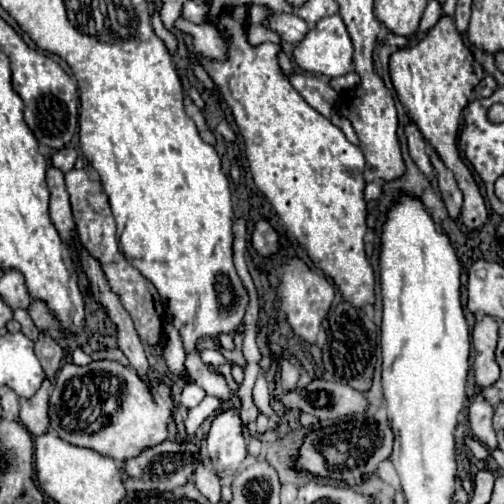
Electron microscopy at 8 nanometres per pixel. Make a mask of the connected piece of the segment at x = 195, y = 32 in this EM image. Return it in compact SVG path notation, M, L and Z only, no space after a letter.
M180 16L174 22L174 28L192 34L192 38L194 38L194 52L196 54L202 54L202 56L208 56L208 58L214 58L214 60L222 60L226 56L224 38L218 34L214 24L210 24L210 22L194 24L194 22L190 22L190 20Z

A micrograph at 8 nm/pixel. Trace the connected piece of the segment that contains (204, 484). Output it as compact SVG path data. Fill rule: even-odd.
M200 464L198 470L194 472L194 484L196 484L196 488L198 488L210 502L222 502L220 478L214 474L212 468Z

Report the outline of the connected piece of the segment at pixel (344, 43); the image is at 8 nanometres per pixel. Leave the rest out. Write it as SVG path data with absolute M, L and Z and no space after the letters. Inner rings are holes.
M332 14L326 16L322 20L318 20L314 24L312 30L308 30L306 38L294 48L294 60L298 64L300 70L310 72L314 76L328 76L328 78L336 78L336 76L344 76L352 70L352 40L348 36L348 30L340 18L340 14Z

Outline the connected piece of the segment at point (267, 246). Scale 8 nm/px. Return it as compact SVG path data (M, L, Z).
M260 218L256 222L256 226L254 226L252 248L262 258L270 258L270 256L274 256L278 252L278 232L274 230L274 226L266 218Z

